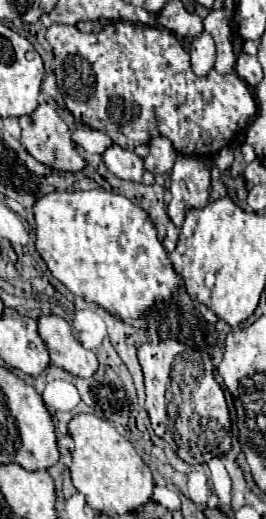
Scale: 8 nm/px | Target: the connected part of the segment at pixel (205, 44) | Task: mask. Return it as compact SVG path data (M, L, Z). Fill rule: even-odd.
M202 34L192 40L190 44L190 58L192 58L192 70L196 76L206 76L214 68L216 58L216 46L210 34Z

